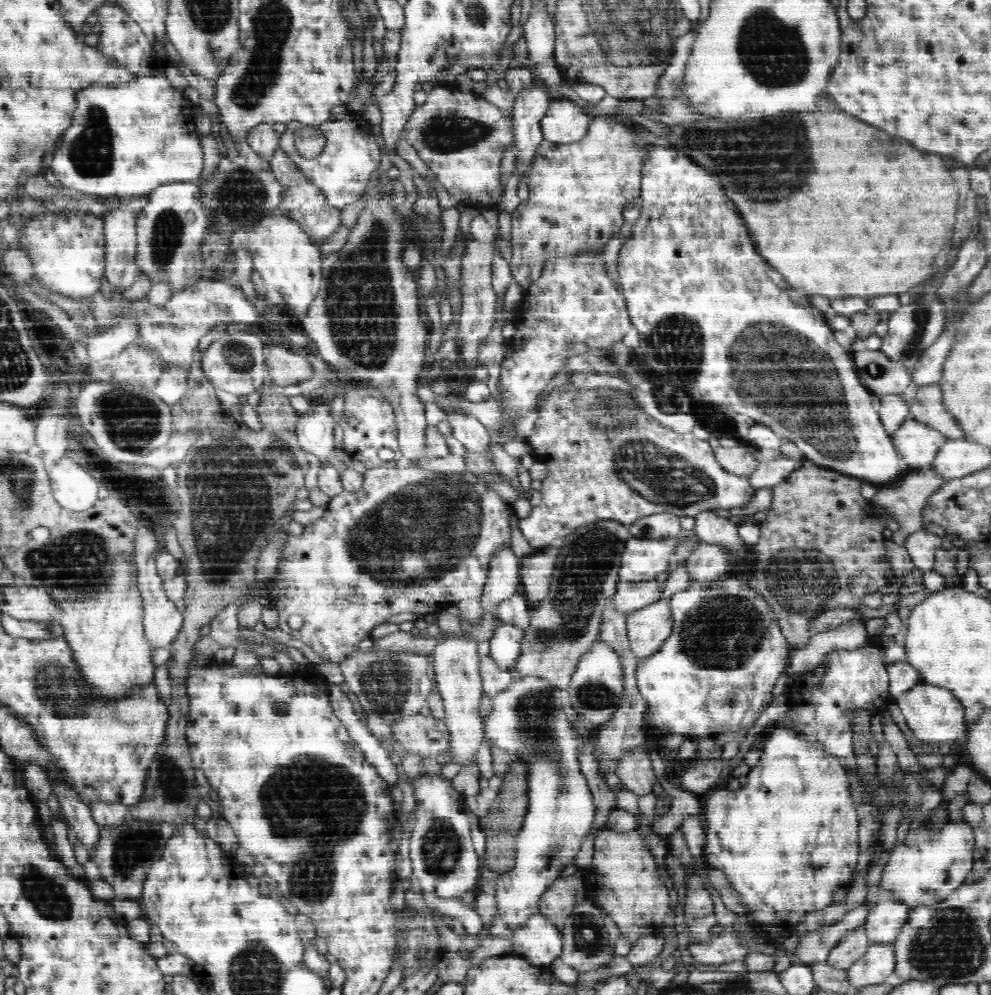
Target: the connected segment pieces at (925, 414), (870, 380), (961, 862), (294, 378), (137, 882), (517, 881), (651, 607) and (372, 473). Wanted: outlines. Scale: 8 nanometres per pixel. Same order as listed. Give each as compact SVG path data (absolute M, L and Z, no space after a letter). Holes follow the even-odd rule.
M938 383L918 387L916 394L906 400L910 418L936 429L949 439L964 439L964 431L948 412L942 401L942 388Z
M866 350L854 354L856 370L866 388L876 394L904 394L908 386L914 384L911 370L892 362L880 350Z
M945 824L936 834L920 827L916 834L908 834L903 843L891 850L890 860L882 871L880 886L902 903L932 906L964 884L974 864L975 834L966 824Z
M276 341L265 347L265 366L274 384L290 386L290 384L308 380L314 374L314 368L310 366L310 362L292 350L294 348L288 348L288 345L282 341L280 346Z
M128 817L117 827L100 829L97 847L90 854L89 860L98 866L103 880L112 885L116 899L139 898L151 864L154 864L162 856L164 847L174 834L176 827L178 827L176 823L141 821Z
M545 677L520 678L522 682L514 682L512 688L504 688L492 698L493 710L488 718L483 718L483 738L492 746L500 746L506 752L510 752L512 758L522 758L526 763L527 784L530 786L527 798L530 798L530 806L522 822L522 830L516 836L516 858L514 868L508 873L499 875L496 888L496 901L498 901L499 918L512 930L525 924L529 916L539 912L538 902L544 894L544 888L552 884L558 878L558 872L562 866L567 866L580 852L584 838L590 834L592 824L596 818L596 806L589 789L586 777L580 772L580 760L577 759L577 746L580 738L576 730L570 726L568 718L562 712L562 698L560 688L549 684ZM508 878L508 888L502 888L505 879Z
M661 599L627 615L630 649L638 660L653 656L672 634L673 614L669 599Z
M414 463L404 469L385 464L376 466L376 468L366 468L366 471L362 472L362 477L364 477L362 488L358 489L358 492L344 490L342 494L333 496L327 504L322 518L304 527L301 536L290 535L286 537L280 564L278 564L276 572L270 579L272 584L280 587L280 598L276 598L270 605L278 611L279 621L277 627L282 632L294 636L296 640L311 646L322 659L338 664L344 662L354 652L358 652L357 645L367 638L369 632L379 624L384 624L387 621L401 622L423 617L424 615L434 616L435 613L441 613L448 606L455 605L462 600L480 599L489 575L490 562L502 548L510 548L512 542L510 518L514 516L515 510L512 510L491 486L487 486L477 476L472 476L472 474L462 476L462 478L456 478L456 474L444 476L444 488L440 486L438 490L436 490L436 471L424 469ZM292 614L298 614L303 620L303 626L298 630L293 630L287 623Z

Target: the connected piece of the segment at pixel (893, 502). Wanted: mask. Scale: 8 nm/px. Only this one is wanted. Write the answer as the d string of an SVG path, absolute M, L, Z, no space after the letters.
M930 468L923 471L914 471L914 474L908 474L902 482L898 482L894 488L886 488L876 492L876 496L872 498L872 504L876 510L882 512L882 508L892 514L892 518L900 525L898 532L891 534L892 540L896 545L904 546L910 534L922 530L926 525L922 521L922 508L926 506L926 502L930 496L944 484L946 480L940 477L934 469Z

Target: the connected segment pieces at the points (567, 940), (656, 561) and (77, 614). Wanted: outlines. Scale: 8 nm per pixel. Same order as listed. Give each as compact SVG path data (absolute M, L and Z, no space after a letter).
M586 899L580 903L577 902L572 912L561 928L563 946L559 958L578 972L598 970L612 962L614 952L611 952L611 946L609 946L609 932L606 930L602 911L592 901Z
M682 534L668 540L632 538L622 552L620 581L652 581L660 572L667 572L682 538Z
M126 555L111 562L112 581L108 589L74 601L58 603L59 623L65 629L72 657L85 684L97 698L122 700L132 690L152 682L155 666L151 663L151 646L143 627L142 592L138 589L137 566Z

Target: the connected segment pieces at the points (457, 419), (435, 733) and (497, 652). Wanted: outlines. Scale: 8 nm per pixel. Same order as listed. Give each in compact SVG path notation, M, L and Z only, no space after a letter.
M455 410L446 414L453 428L453 437L465 446L467 452L489 457L490 437L487 428L473 416L459 414Z
M420 713L399 717L392 731L403 751L419 754L423 760L441 758L442 752L449 748L451 739L443 719Z
M506 623L498 625L489 640L489 656L501 668L514 671L522 654L521 642L524 635L522 627Z

